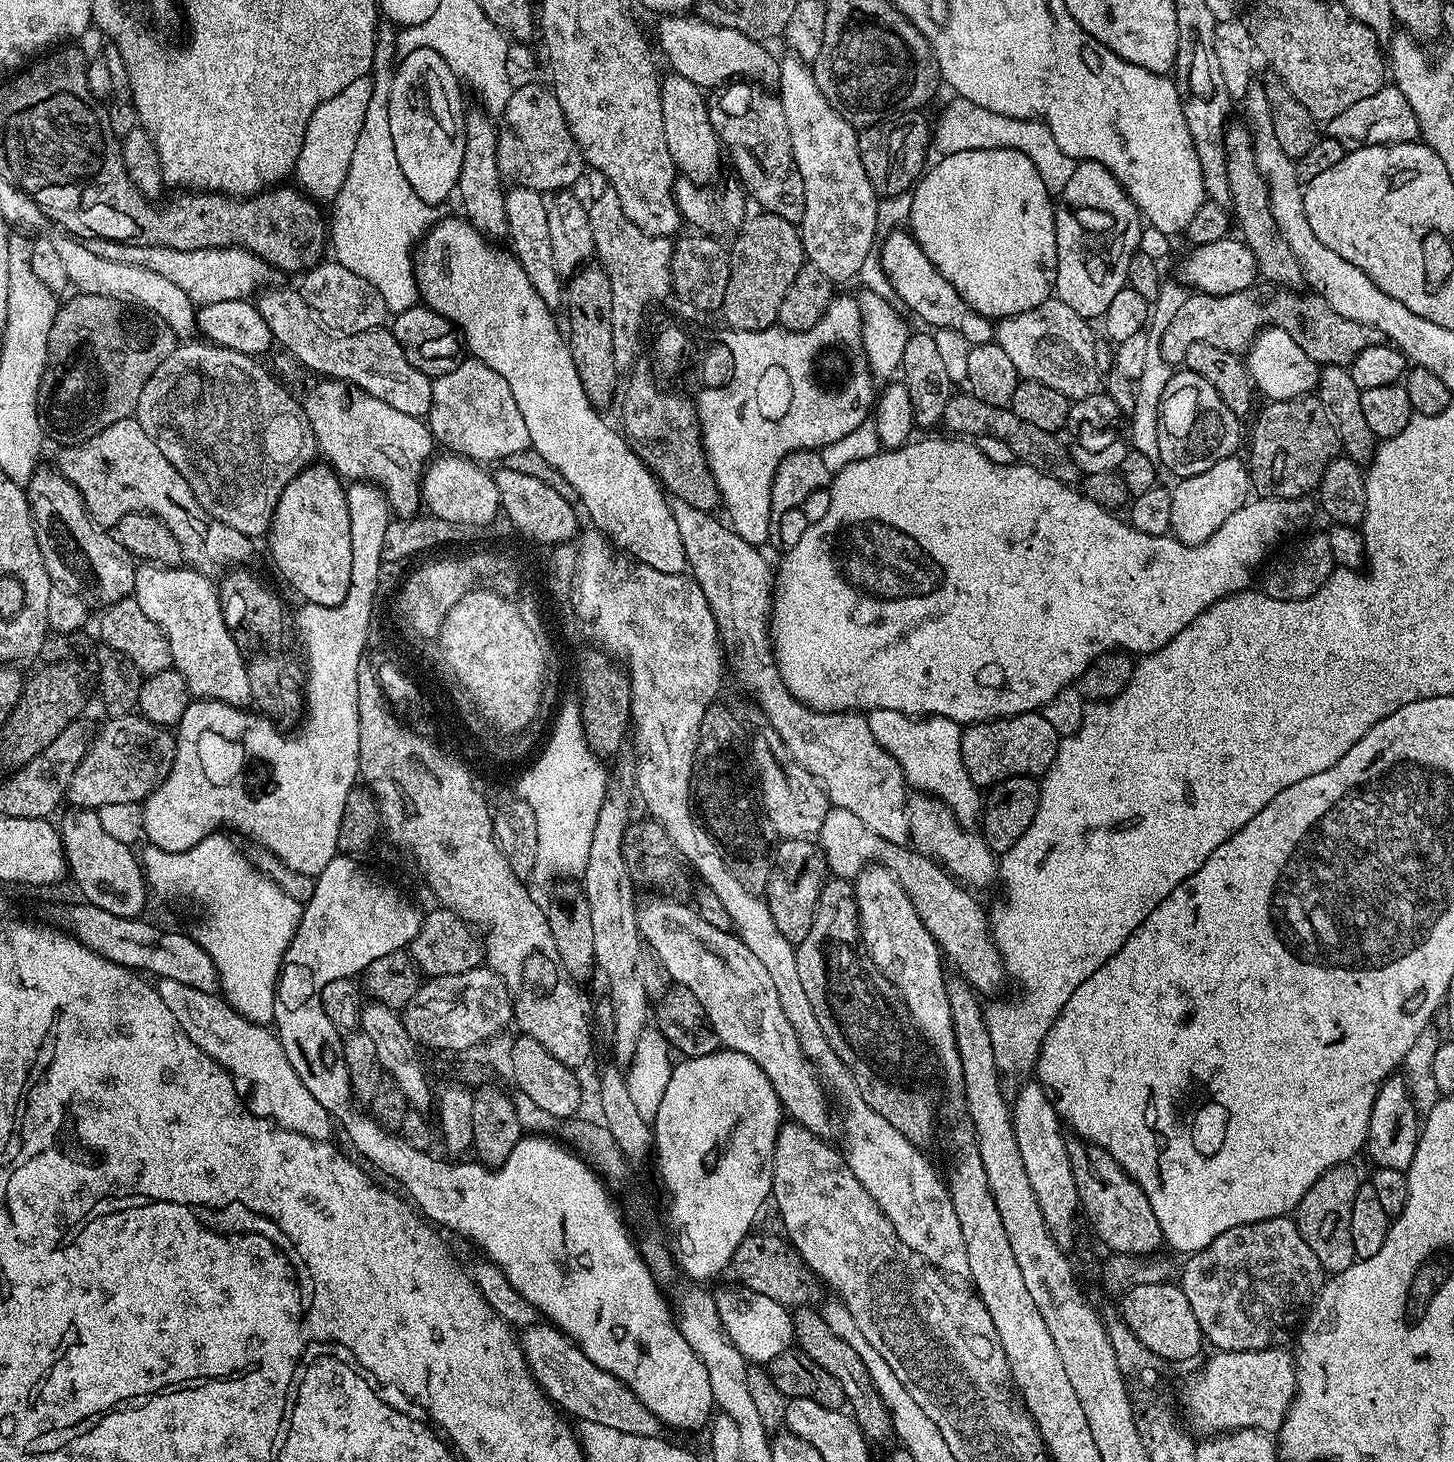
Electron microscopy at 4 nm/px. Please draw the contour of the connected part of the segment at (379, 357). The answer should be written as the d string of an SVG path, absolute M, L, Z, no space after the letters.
M274 287L261 291L255 306L266 318L266 326L270 326L275 343L281 344L302 367L317 372L317 377L338 380L353 389L367 392L369 396L386 402L386 406L402 410L402 414L427 417L432 409L433 377L408 361L392 331L382 327L358 334L331 332L322 318L306 306L306 298L302 298L299 290Z

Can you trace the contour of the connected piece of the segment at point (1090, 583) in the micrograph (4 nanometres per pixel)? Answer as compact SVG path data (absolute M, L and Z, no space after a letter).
M964 438L948 439L952 440L913 439L911 442L901 446L901 448L881 450L868 460L850 462L850 464L845 466L840 472L835 473L830 480L832 501L829 502L828 509L821 514L820 520L814 521L813 524L797 538L796 545L781 558L780 568L778 564L778 567L775 569L772 615L770 617L772 656L776 659L778 674L782 678L782 682L786 682L786 690L790 690L790 694L794 694L794 698L801 700L806 706L816 708L820 712L851 712L855 710L861 714L867 713L874 708L885 708L886 710L905 712L908 716L915 716L917 718L941 716L942 718L953 720L956 724L961 726L983 724L1001 716L1017 716L1023 712L1034 712L1043 709L1044 704L1050 702L1050 698L1054 698L1054 694L1058 694L1063 688L1075 685L1077 681L1079 681L1082 673L1085 672L1099 656L1104 655L1105 652L1115 652L1119 650L1125 654L1147 654L1149 652L1162 650L1162 646L1166 646L1166 642L1170 642L1179 632L1186 630L1186 626L1190 626L1190 622L1194 622L1194 618L1198 618L1198 614L1202 614L1206 611L1215 600L1220 600L1224 596L1230 596L1233 592L1245 591L1245 589L1251 585L1248 583L1252 580L1252 571L1254 571L1256 567L1257 571L1257 569L1265 563L1269 553L1281 543L1279 540L1282 539L1287 532L1298 531L1308 520L1307 503L1309 501L1307 499L1277 500L1275 498L1259 498L1260 500L1256 500L1256 498L1252 498L1238 510L1234 510L1234 514L1230 514L1230 518L1226 518L1226 522L1222 522L1222 526L1218 530L1214 530L1214 534L1210 534L1210 538L1206 538L1206 542L1202 542L1201 544L1184 544L1181 540L1177 540L1176 537L1171 534L1165 534L1163 536L1142 534L1142 530L1138 530L1127 519L1121 518L1121 520L1119 520L1119 518L1116 517L1119 515L1113 514L1109 509L1095 504L1089 496L1084 495L1083 491L1077 490L1071 484L1064 484L1060 480L1055 480L1052 476L1047 476L1046 473L1042 470L1038 470L1034 466L1030 466L1023 462L995 464L994 462L990 462L990 458L986 458L986 454L982 454L982 450L975 443L969 442Z

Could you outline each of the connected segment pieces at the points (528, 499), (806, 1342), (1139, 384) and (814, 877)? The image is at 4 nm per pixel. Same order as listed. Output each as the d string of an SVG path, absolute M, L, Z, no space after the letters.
M505 466L494 472L497 488L502 497L502 512L514 522L517 533L536 544L566 544L577 539L582 523L576 517L577 505L562 498L551 486L546 486L539 478L520 474Z
M810 1306L797 1308L793 1311L794 1334L797 1349L804 1352L812 1361L826 1370L835 1381L842 1386L845 1403L851 1407L850 1414L862 1430L865 1439L875 1442L891 1437L892 1416L888 1407L881 1401L881 1396L873 1384L873 1379L867 1373L862 1358L846 1342L843 1342L826 1325L825 1320L820 1316L819 1311Z
M1168 280L1163 281L1160 285L1158 298L1153 301L1149 322L1146 326L1147 346L1145 366L1142 369L1140 379L1135 383L1135 410L1130 413L1132 424L1130 426L1130 438L1128 437L1128 440L1133 451L1145 454L1146 457L1155 461L1160 457L1158 454L1157 422L1160 417L1162 393L1166 390L1166 384L1169 382L1169 378L1172 377L1174 371L1173 367L1162 356L1162 336L1166 332L1166 327L1170 326L1171 319L1174 318L1175 314L1178 314L1179 307L1182 306L1188 295L1187 289L1181 283L1174 282L1168 282Z
M784 838L775 845L770 882L766 886L764 896L770 906L770 914L774 914L774 923L778 925L782 938L786 938L794 946L800 944L806 934L810 934L820 897L820 886L824 883L827 872L828 864L824 861L824 854L811 839Z

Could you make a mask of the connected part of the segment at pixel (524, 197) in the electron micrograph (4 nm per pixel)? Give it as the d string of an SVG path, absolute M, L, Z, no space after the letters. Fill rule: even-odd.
M509 187L504 194L506 218L508 219L507 239L512 240L511 251L520 265L526 270L532 285L550 309L559 309L562 304L562 280L556 274L554 254L550 247L550 225L546 223L548 206L541 193L529 188ZM561 284L561 288L560 288Z

